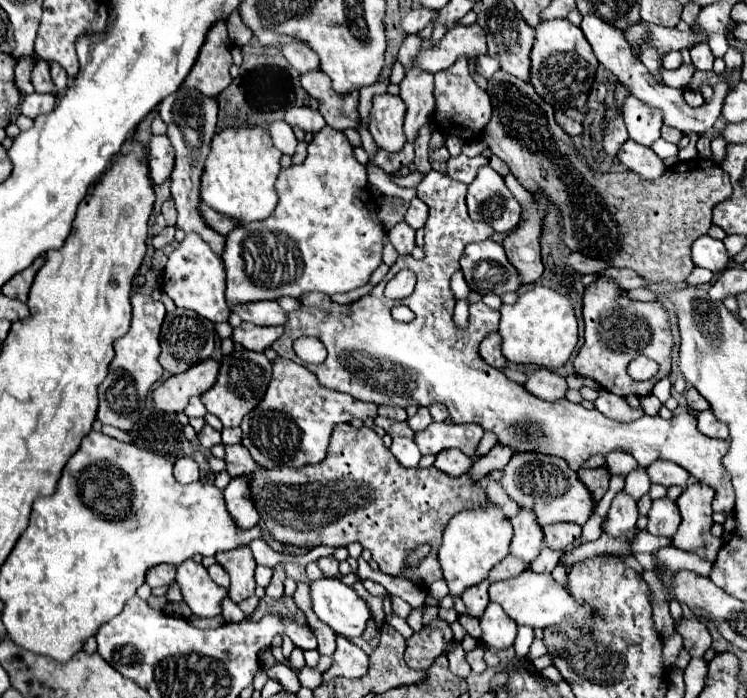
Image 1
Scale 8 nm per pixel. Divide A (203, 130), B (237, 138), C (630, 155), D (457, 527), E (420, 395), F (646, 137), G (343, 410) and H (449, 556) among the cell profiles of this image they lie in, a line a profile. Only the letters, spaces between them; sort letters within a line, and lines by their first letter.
A
B
C
D H
E
F
G

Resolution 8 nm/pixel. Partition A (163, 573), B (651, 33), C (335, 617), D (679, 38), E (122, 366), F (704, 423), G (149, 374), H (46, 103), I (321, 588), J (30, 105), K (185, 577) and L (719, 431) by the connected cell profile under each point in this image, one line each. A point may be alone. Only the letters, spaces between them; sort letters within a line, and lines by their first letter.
A
B D
C I
E G
F L
H J
K

